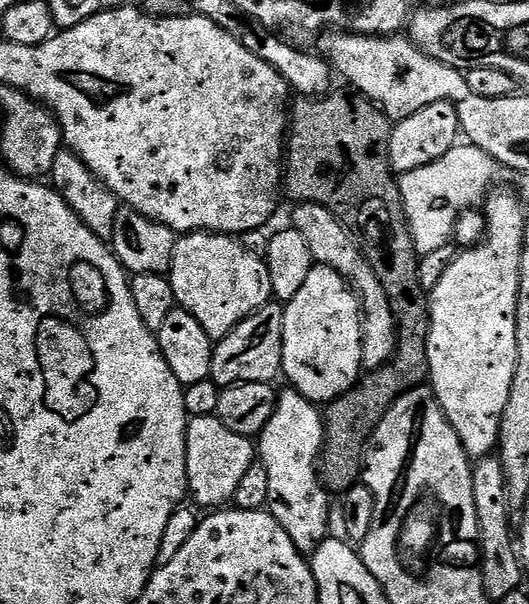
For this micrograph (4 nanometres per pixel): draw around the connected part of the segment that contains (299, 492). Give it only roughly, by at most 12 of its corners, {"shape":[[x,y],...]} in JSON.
{"shape":[[281,390],[258,436],[267,510],[311,553],[329,538],[321,408]]}

